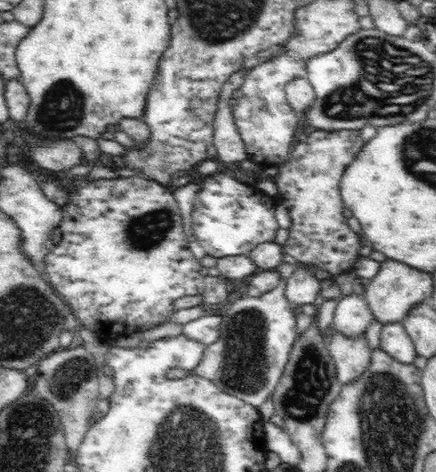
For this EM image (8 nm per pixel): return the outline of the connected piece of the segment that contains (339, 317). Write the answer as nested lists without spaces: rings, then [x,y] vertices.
[[[352,292],[341,295],[335,305],[332,323],[334,330],[354,336],[365,333],[367,324],[373,319],[374,313],[370,310],[369,302],[363,294]]]

